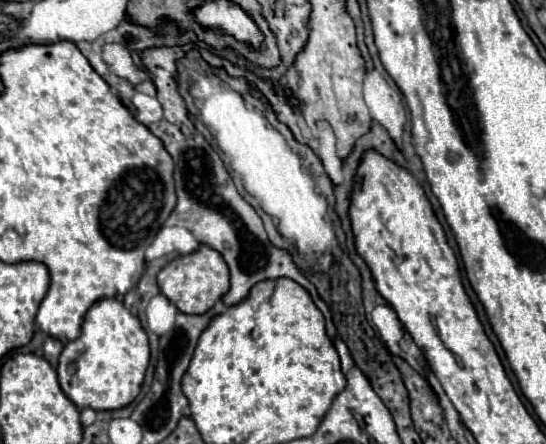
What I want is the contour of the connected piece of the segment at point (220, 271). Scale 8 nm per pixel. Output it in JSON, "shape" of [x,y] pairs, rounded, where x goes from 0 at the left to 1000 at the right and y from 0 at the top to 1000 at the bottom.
{"shape":[[[368,552],[357,570],[332,574],[313,592],[306,592],[291,610],[288,637],[295,660],[306,673],[313,673],[313,682],[321,682],[321,691],[332,705],[368,709],[368,705],[379,705],[394,687],[394,678],[401,678],[419,655],[419,610],[408,579],[394,561]]]}

